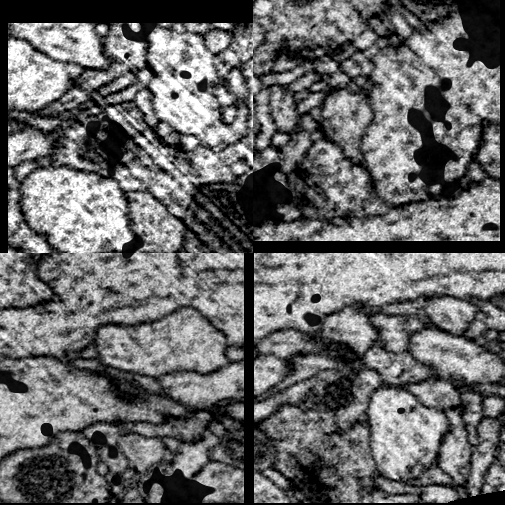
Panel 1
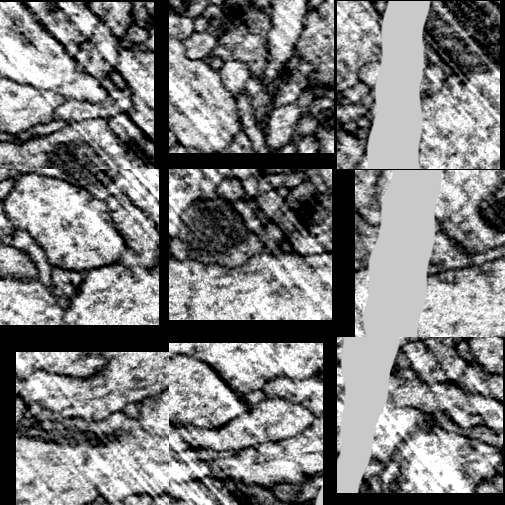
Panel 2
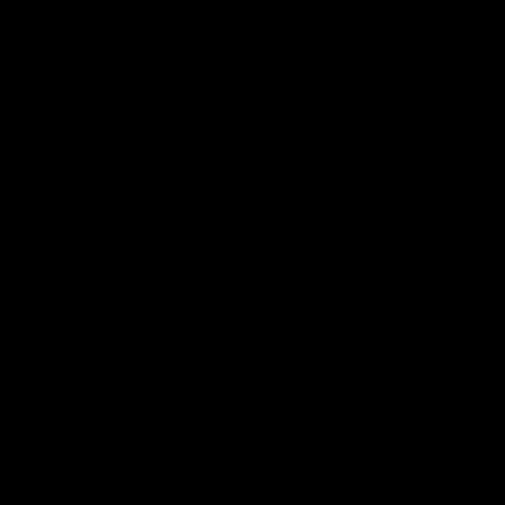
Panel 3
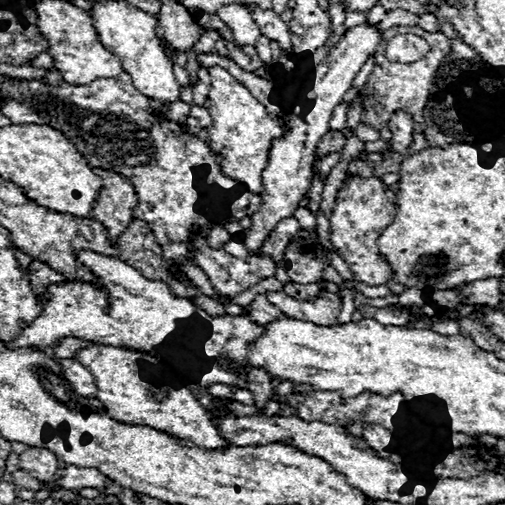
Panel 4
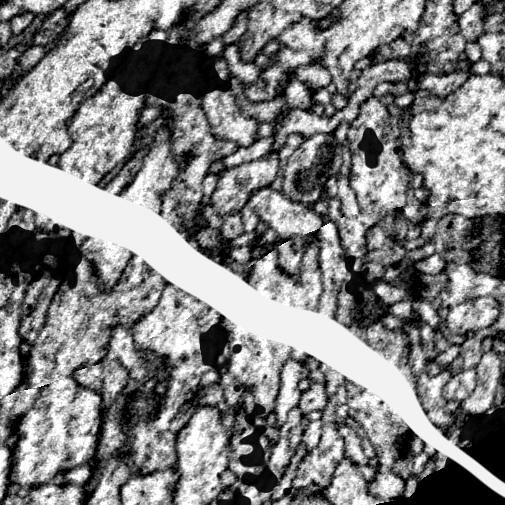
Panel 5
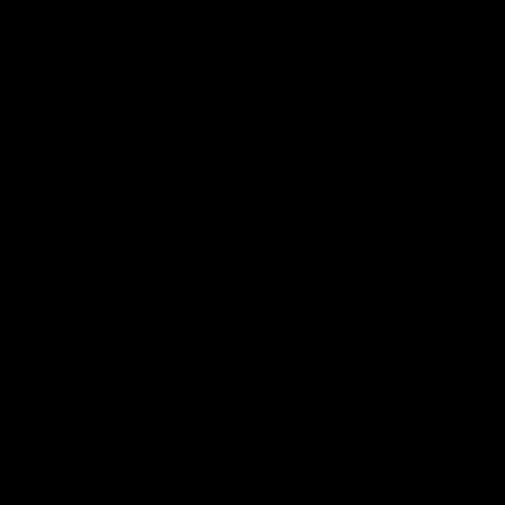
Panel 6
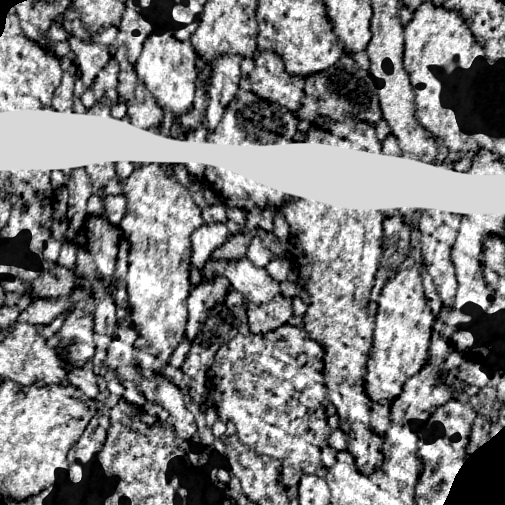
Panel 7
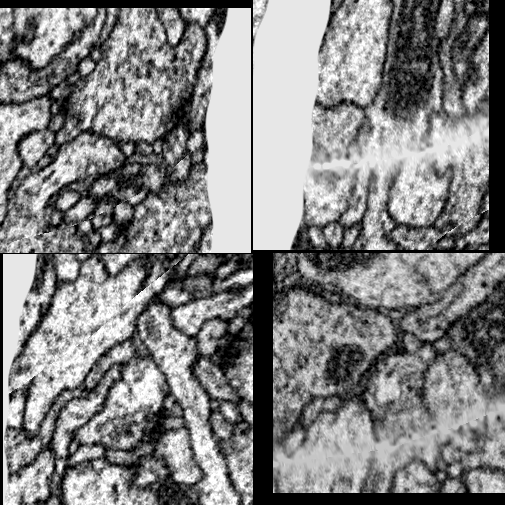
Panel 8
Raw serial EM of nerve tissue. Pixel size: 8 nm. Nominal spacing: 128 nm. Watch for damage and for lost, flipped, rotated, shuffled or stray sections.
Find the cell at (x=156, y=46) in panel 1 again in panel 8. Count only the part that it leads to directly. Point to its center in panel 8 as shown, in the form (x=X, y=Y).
(x=75, y=329)

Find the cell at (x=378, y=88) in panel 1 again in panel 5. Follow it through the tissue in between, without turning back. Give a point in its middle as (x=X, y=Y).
(x=482, y=146)

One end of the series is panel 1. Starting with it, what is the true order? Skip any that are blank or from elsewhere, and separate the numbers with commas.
1, 2, 4, 5, 7, 8

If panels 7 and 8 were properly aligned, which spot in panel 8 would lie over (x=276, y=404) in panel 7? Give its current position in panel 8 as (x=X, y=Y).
(x=125, y=93)

